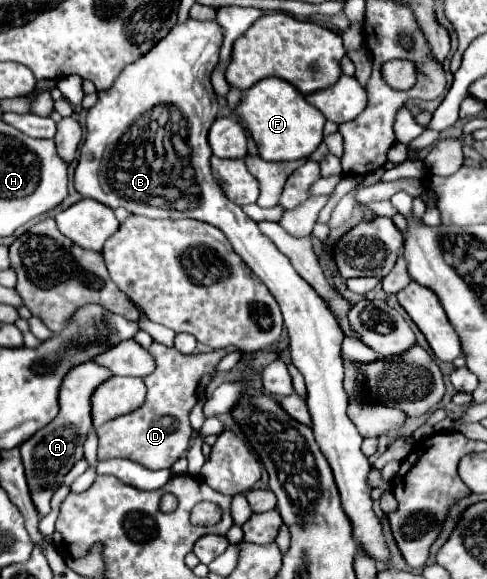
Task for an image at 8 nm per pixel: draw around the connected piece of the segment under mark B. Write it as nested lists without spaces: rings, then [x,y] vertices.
[[[189,18],[183,24],[175,24],[175,28],[171,28],[171,32],[163,40],[159,40],[155,48],[151,48],[137,62],[129,64],[117,76],[115,84],[107,92],[99,94],[97,104],[87,112],[87,122],[85,122],[87,138],[83,142],[79,164],[75,170],[75,190],[83,198],[93,198],[109,208],[123,206],[133,214],[143,214],[149,218],[193,218],[193,220],[213,224],[225,232],[235,252],[265,282],[265,286],[271,290],[271,294],[281,306],[283,320],[289,330],[291,360],[297,366],[297,370],[303,374],[307,384],[307,406],[313,420],[311,428],[323,456],[327,458],[333,470],[335,484],[341,496],[341,506],[353,526],[353,538],[357,540],[359,550],[363,550],[375,562],[389,562],[391,552],[383,536],[381,522],[373,512],[371,486],[369,486],[371,464],[367,456],[361,452],[363,436],[347,416],[349,400],[343,390],[343,356],[341,356],[343,332],[337,326],[327,302],[315,292],[311,284],[307,284],[295,272],[289,258],[281,254],[277,246],[259,230],[257,222],[247,218],[237,204],[231,204],[223,196],[223,190],[219,188],[217,180],[211,174],[211,166],[209,166],[211,148],[207,142],[207,132],[217,116],[219,104],[213,88],[209,86],[209,74],[217,66],[221,42],[223,42],[223,28],[217,24],[217,20]]]

